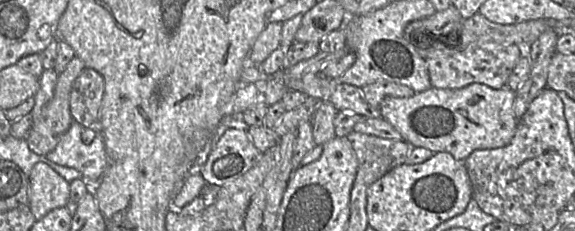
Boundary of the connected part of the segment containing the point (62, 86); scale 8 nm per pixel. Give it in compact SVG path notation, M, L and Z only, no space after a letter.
M74 56L58 75L53 97L42 107L38 117L33 118L25 140L36 155L46 156L54 150L61 135L70 128L73 122L70 92L74 80L84 68L82 60Z

